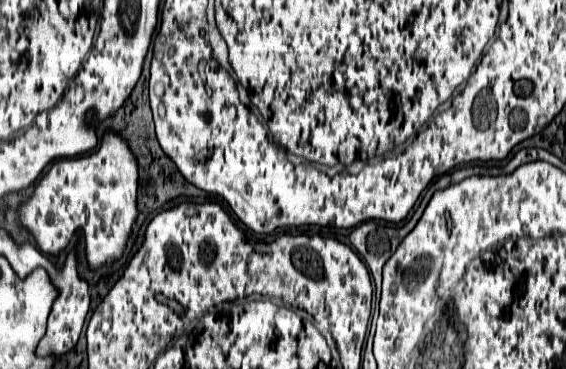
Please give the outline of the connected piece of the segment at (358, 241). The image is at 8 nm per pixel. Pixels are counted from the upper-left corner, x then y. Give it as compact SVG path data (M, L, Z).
M450 174L440 176L428 186L424 196L422 195L418 208L399 230L395 226L391 226L391 224L385 224L385 222L363 222L349 234L351 246L359 252L359 256L369 266L375 284L381 282L383 264L395 252L395 248L397 248L397 244L401 242L401 239L416 226L431 196L435 191L445 189L450 185L450 176Z

